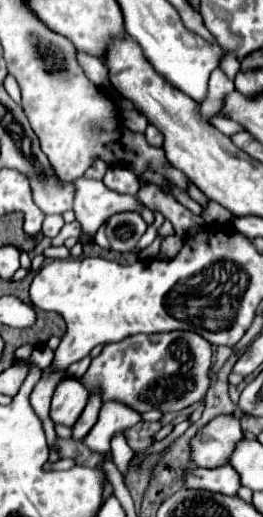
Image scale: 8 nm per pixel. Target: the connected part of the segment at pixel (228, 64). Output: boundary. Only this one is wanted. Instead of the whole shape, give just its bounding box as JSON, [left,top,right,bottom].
[219,54,241,80]

